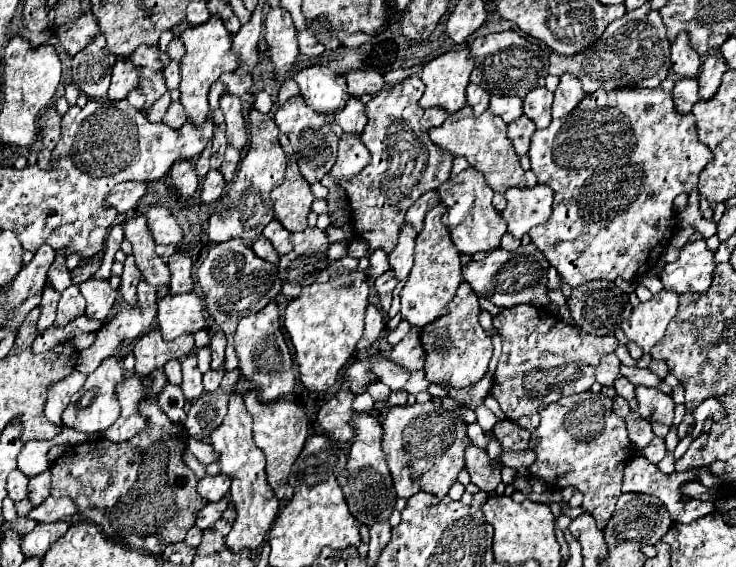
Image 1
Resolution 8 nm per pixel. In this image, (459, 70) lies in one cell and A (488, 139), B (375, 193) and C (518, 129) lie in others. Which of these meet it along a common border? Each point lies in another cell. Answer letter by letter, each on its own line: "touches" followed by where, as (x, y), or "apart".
A: touches (458, 109)
B: touches (431, 106)
C: apart

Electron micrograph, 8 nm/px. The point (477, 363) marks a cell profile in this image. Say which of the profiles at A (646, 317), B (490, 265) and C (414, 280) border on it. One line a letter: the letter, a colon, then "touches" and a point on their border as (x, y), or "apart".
A: apart
B: touches (471, 287)
C: touches (447, 307)

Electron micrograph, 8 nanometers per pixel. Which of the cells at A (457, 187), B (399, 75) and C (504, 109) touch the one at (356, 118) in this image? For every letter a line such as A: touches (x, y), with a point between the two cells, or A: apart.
A: apart
B: apart
C: apart

